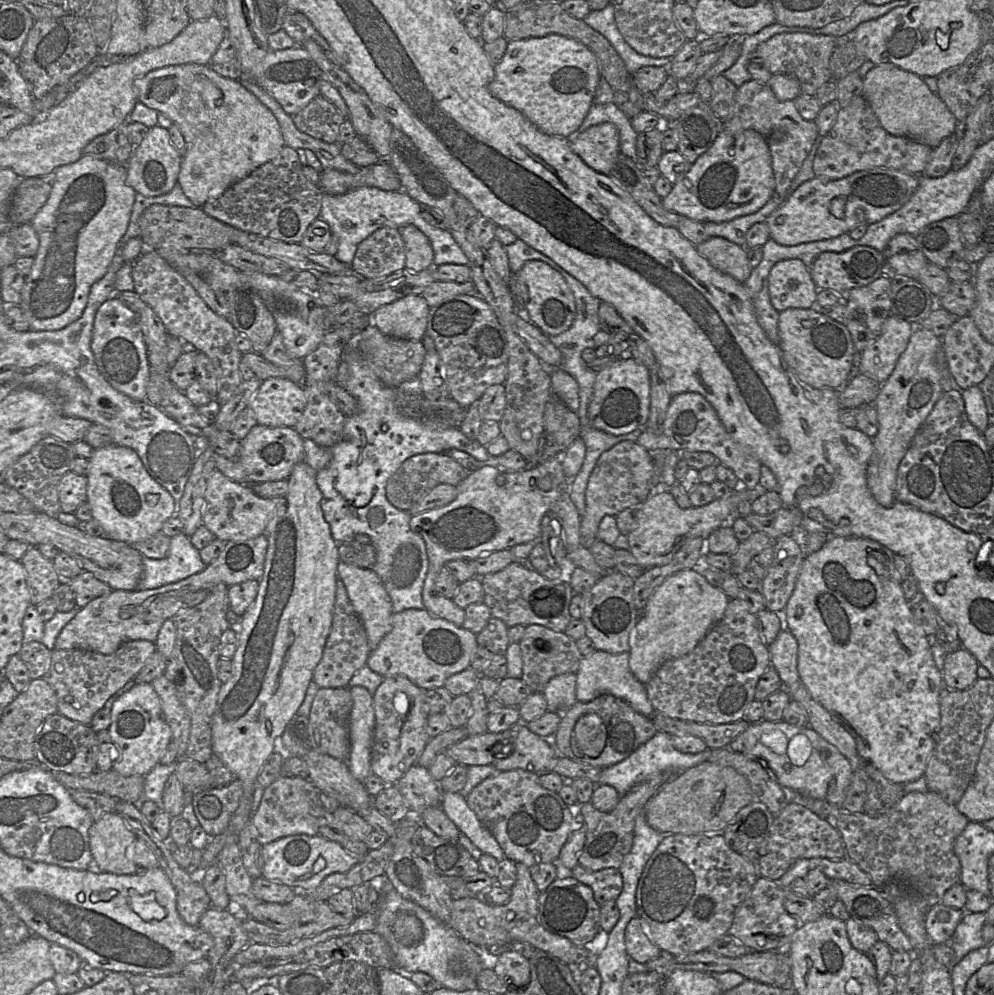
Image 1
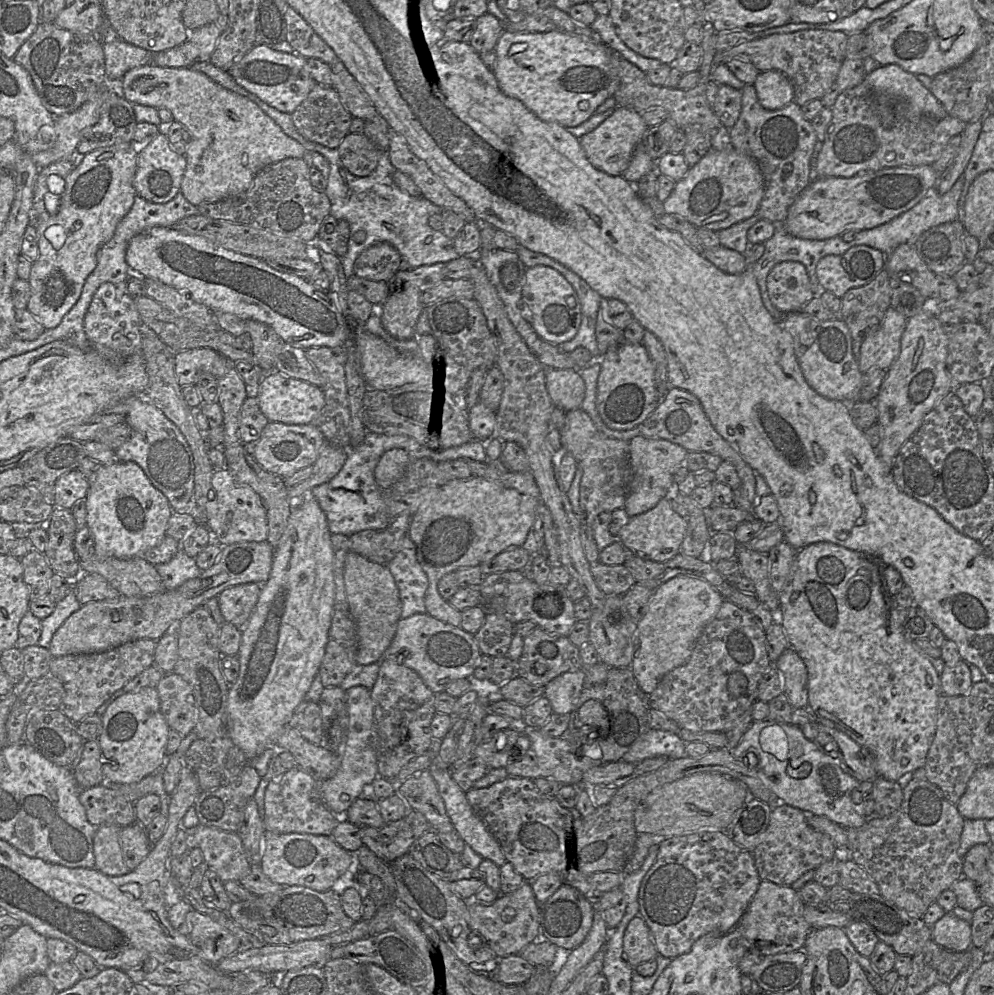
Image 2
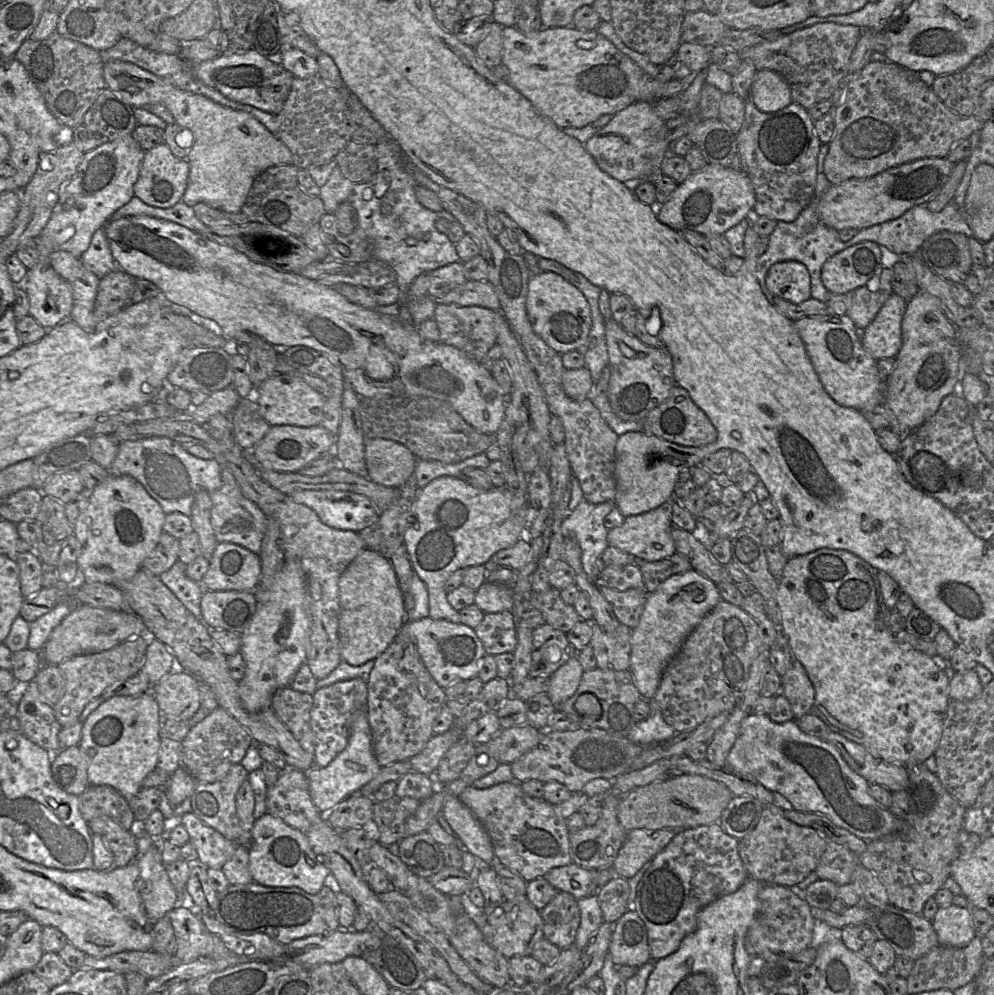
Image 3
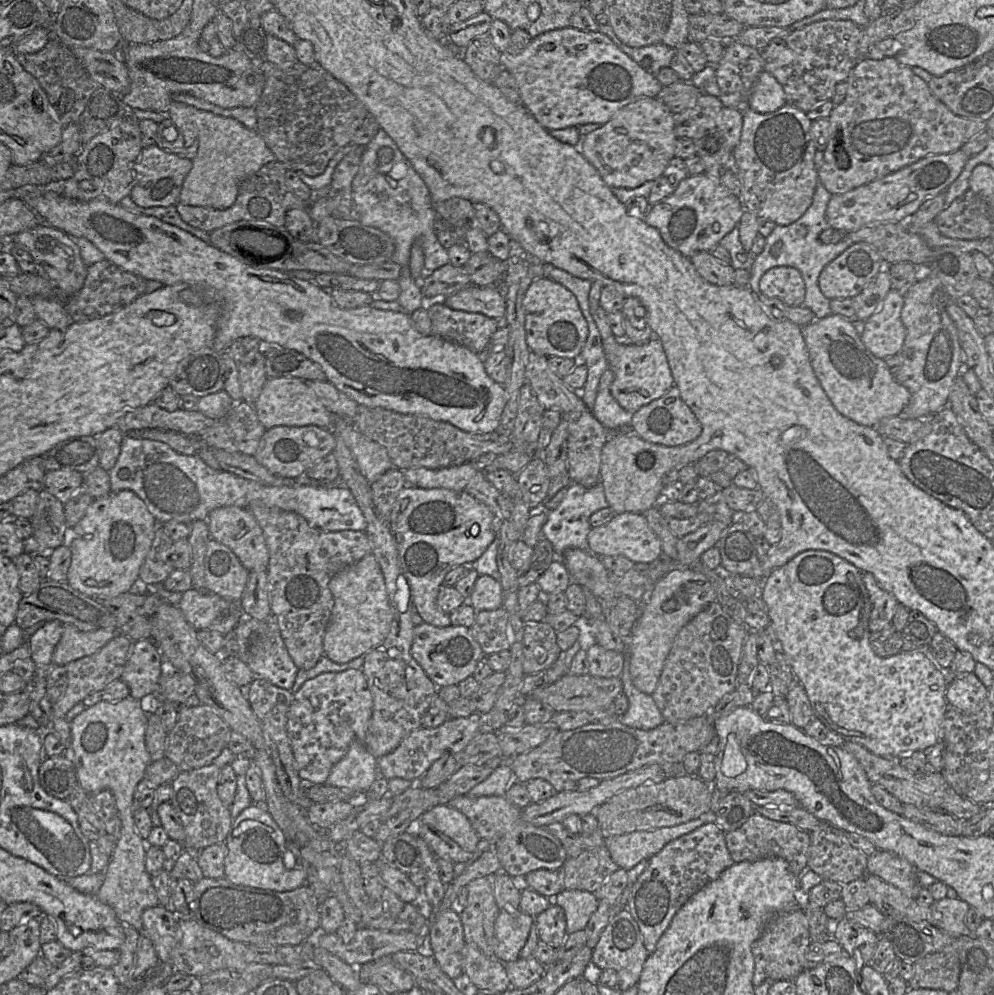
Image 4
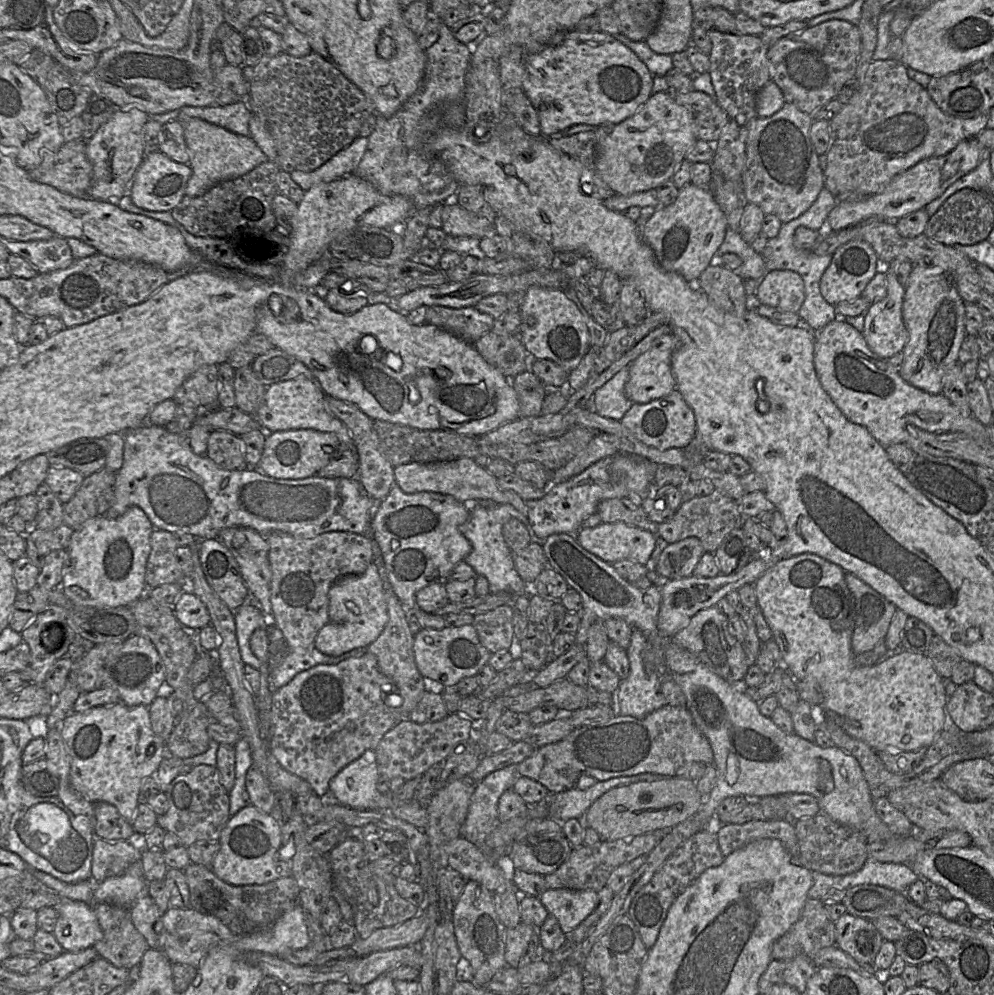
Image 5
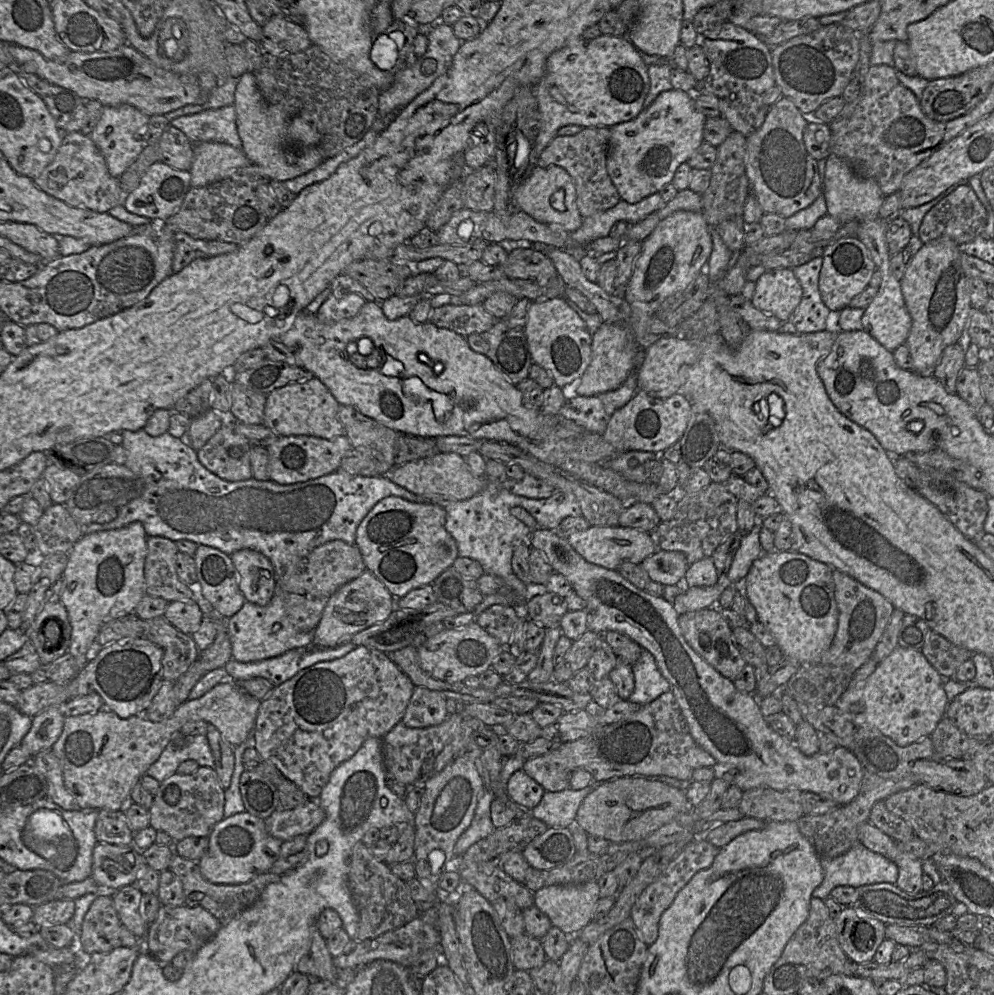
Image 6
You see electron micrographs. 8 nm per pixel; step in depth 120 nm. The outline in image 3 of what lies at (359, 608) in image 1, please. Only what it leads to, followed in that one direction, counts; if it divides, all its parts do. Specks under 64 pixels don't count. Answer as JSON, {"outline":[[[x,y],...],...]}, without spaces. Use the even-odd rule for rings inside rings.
{"outline":[[[365,548],[341,574],[339,586],[339,639],[342,661],[359,666],[375,660],[395,640],[404,622],[406,609],[396,573],[380,553]]]}

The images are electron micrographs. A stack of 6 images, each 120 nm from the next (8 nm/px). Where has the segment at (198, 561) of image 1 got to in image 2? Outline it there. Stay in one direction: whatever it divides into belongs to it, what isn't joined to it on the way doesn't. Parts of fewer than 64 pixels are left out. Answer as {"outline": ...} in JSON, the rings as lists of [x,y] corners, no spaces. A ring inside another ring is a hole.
{"outline":[[[179,542],[179,550],[176,555],[167,563],[155,565],[157,572],[159,573],[165,590],[174,590],[184,584],[186,581],[198,578],[202,570],[197,566],[195,558],[188,556],[181,548]]]}

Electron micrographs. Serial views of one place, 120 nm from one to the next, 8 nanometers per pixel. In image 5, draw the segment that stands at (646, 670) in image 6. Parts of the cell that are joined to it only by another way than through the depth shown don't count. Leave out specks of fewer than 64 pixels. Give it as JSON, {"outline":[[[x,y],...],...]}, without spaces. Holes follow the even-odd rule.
{"outline":[[[633,628],[627,656],[630,662],[629,676],[620,681],[612,707],[616,715],[644,718],[667,705],[661,692],[661,674],[648,674],[644,666],[644,650],[647,638],[639,629]]]}

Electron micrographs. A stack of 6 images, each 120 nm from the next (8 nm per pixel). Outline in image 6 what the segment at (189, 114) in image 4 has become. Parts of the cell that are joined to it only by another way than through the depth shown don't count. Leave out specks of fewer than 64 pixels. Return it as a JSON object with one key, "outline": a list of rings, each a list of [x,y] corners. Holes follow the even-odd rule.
{"outline":[[[195,143],[193,152],[189,170],[192,188],[221,180],[237,169],[251,164],[242,150],[224,143]]]}

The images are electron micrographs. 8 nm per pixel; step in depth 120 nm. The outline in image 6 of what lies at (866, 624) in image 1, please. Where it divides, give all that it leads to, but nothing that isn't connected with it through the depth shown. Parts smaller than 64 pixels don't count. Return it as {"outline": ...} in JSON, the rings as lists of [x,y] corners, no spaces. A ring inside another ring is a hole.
{"outline":[[[773,550],[758,557],[743,580],[746,599],[754,606],[757,621],[775,638],[784,657],[796,660],[799,665],[820,664],[823,654],[829,649],[837,629],[838,609],[834,596],[832,568],[808,556],[788,551]],[[897,647],[895,648],[886,658],[884,658],[880,663],[878,663],[877,667],[875,668],[875,670],[873,671],[873,673],[871,675],[868,676],[868,678],[866,678],[864,681],[861,681],[859,683],[857,683],[855,685],[855,687],[848,687],[843,694],[839,697],[839,699],[836,701],[835,706],[855,725],[855,726],[867,726],[867,727],[873,727],[876,728],[877,730],[879,730],[882,734],[884,734],[885,736],[889,737],[890,739],[892,739],[897,745],[899,746],[908,746],[914,742],[917,742],[919,740],[921,740],[924,737],[930,737],[930,735],[933,733],[933,731],[935,730],[935,728],[937,727],[938,723],[941,721],[941,719],[943,717],[945,717],[945,709],[947,707],[947,696],[946,696],[946,692],[944,690],[944,679],[949,679],[949,678],[943,678],[938,671],[929,663],[929,661],[927,660],[927,658],[923,655],[921,650],[914,650],[914,649],[908,649],[908,648],[903,648],[903,647]]]}

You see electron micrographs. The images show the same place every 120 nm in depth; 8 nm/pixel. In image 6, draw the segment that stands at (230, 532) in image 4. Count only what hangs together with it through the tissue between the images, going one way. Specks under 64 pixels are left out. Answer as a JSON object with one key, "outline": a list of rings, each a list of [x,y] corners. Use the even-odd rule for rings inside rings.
{"outline":[[[242,549],[230,555],[246,601],[267,605],[275,592],[276,576],[270,560],[260,552]]]}

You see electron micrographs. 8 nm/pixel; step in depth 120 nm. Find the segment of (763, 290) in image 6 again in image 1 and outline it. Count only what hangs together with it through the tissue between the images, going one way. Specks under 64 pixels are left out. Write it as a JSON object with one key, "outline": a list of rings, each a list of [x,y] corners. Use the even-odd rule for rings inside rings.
{"outline":[[[786,259],[772,267],[768,276],[768,290],[772,306],[781,312],[789,308],[816,307],[819,288],[803,261]]]}

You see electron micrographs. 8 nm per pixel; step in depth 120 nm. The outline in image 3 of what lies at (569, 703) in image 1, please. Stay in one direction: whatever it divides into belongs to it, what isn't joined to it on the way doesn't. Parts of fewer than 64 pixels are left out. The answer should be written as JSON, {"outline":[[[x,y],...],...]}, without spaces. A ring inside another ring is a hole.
{"outline":[[[576,655],[550,676],[547,695],[555,707],[567,701],[576,692],[583,673]]]}

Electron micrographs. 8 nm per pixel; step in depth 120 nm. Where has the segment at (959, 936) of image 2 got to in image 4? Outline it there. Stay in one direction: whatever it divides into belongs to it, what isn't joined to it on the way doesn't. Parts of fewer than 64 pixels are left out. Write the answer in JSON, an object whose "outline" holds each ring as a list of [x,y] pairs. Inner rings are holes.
{"outline":[[[943,898],[932,905],[936,912],[936,926],[953,937],[969,934],[965,917],[970,905],[959,898]]]}

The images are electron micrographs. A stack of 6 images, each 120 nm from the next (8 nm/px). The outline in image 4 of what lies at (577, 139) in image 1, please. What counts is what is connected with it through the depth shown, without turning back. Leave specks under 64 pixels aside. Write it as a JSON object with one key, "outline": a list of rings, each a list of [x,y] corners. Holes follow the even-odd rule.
{"outline":[[[641,98],[605,124],[581,136],[580,152],[610,188],[634,189],[664,174],[675,157],[674,114],[658,98]]]}

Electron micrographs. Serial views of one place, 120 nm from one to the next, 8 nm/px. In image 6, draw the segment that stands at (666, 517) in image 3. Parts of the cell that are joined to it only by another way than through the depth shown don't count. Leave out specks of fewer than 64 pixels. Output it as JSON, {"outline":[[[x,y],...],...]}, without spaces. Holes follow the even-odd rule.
{"outline":[[[589,526],[585,530],[577,530],[565,534],[574,550],[590,563],[607,569],[617,570],[624,561],[634,564],[641,562],[655,553],[655,548],[648,532],[622,526]]]}

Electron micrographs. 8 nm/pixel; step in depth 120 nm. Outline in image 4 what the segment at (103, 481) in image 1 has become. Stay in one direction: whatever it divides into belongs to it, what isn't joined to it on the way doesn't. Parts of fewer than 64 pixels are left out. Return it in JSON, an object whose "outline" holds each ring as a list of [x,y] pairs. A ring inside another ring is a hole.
{"outline":[[[131,490],[93,499],[82,519],[72,527],[71,564],[67,582],[93,599],[109,599],[131,590],[139,578],[159,523],[144,501]]]}

